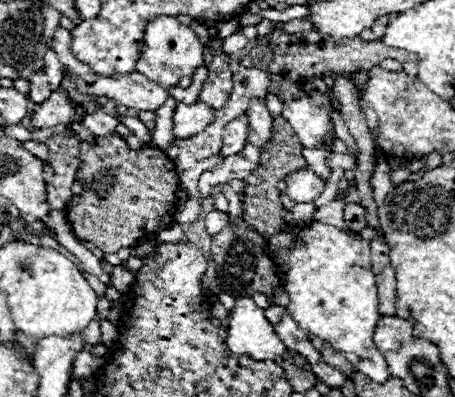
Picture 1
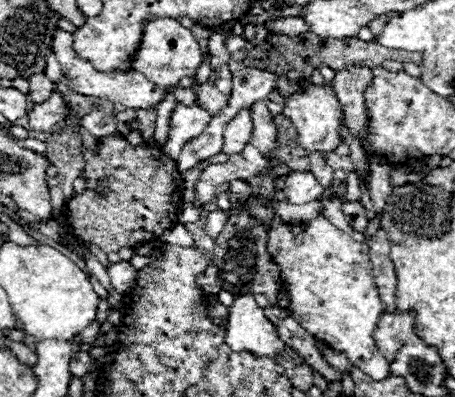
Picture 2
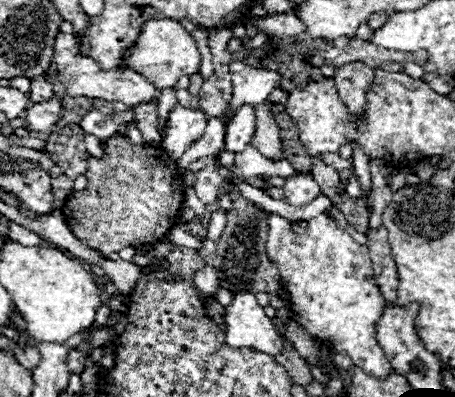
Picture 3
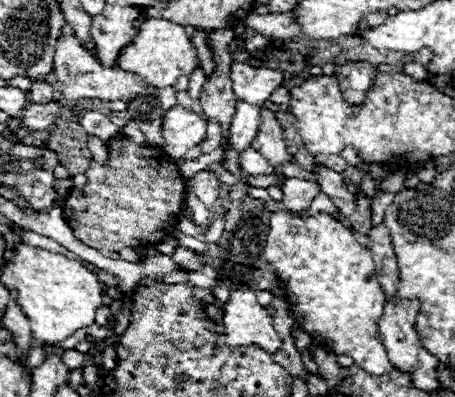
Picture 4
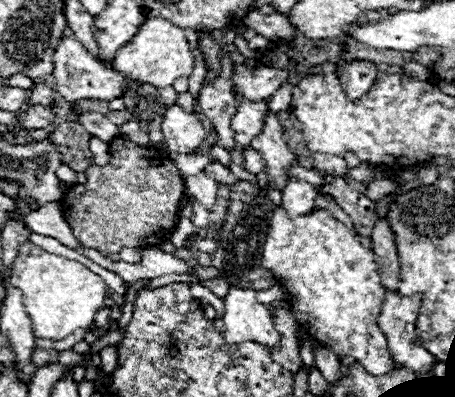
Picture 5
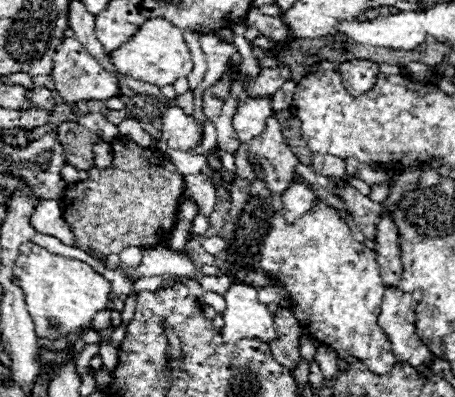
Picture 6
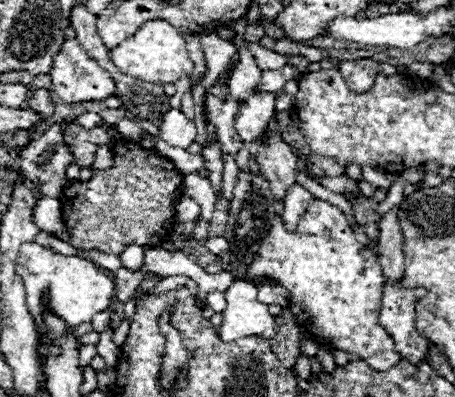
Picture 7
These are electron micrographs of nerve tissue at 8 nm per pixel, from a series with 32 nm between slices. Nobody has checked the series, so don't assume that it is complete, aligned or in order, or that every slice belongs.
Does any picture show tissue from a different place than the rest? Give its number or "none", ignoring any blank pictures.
none

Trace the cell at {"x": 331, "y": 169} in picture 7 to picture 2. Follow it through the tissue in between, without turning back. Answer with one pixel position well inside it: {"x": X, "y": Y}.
{"x": 337, "y": 162}

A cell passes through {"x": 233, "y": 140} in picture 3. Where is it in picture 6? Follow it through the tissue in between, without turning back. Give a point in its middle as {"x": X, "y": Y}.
{"x": 252, "y": 114}

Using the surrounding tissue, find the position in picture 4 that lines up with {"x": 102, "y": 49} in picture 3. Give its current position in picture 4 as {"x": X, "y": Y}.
{"x": 102, "y": 49}

